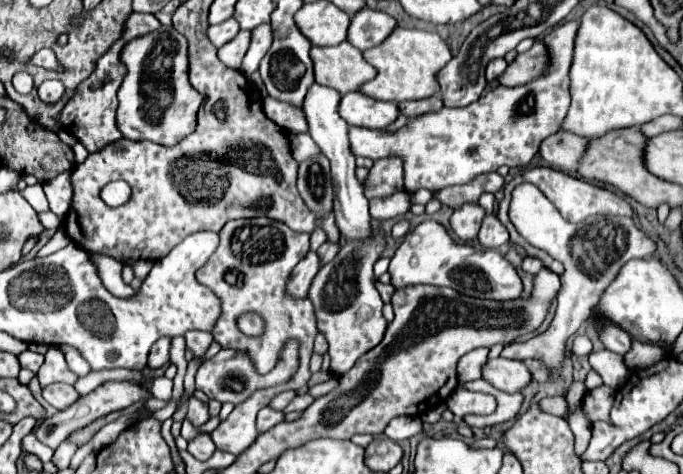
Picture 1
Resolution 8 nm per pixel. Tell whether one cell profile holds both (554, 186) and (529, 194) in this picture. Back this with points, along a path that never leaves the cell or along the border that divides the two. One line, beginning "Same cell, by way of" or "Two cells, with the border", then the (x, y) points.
Two cells, with the border (520, 233), (510, 220), (509, 207), (512, 201), (512, 192), (521, 183), (530, 183), (536, 186), (556, 206), (558, 212), (568, 222), (571, 222)

